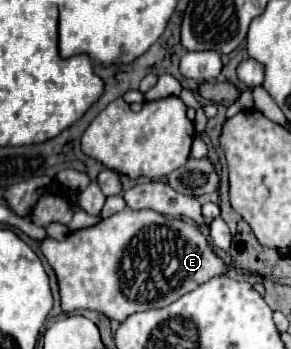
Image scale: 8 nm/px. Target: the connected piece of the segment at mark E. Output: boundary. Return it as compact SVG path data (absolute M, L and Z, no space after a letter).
M125 208L119 214L113 214L111 218L105 218L91 228L67 234L63 240L45 238L43 242L39 242L39 248L57 274L63 312L89 308L117 322L123 322L123 318L135 312L143 312L149 308L165 308L183 294L207 282L209 278L227 274L227 264L213 252L211 244L197 226L183 222L181 218L163 216L153 210Z

